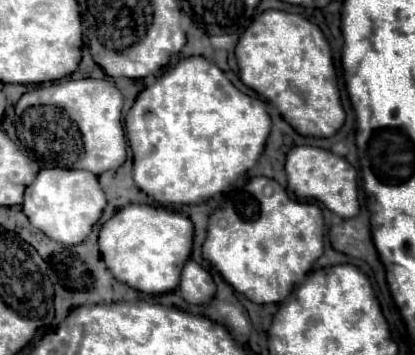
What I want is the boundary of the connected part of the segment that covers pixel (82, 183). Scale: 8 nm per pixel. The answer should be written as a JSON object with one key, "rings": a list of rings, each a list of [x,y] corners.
{"rings":[[[47,168],[41,170],[31,186],[25,190],[23,212],[29,222],[39,228],[45,236],[61,244],[81,244],[93,224],[101,218],[105,208],[105,194],[97,182],[97,176],[87,170],[69,170],[69,168]]]}

